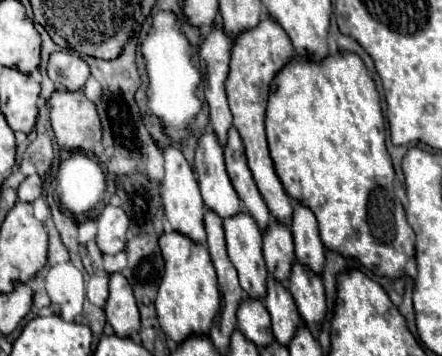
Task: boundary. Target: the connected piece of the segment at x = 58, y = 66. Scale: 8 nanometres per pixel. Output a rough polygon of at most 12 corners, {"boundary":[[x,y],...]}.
{"boundary":[[53,53],[49,77],[79,91],[91,71],[77,53]]}

